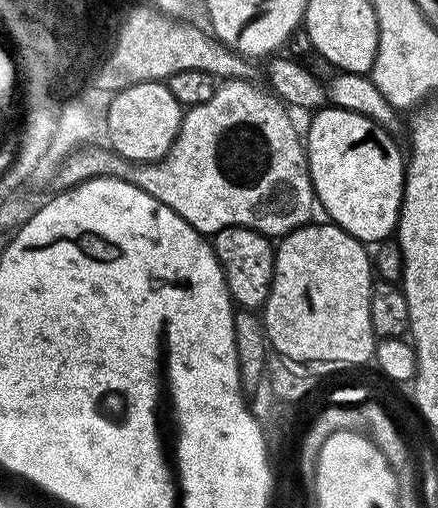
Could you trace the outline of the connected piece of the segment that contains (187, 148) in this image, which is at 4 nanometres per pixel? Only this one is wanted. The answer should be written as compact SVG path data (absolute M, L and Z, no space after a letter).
M229 79L218 86L215 97L211 97L211 101L203 101L203 105L190 107L182 114L181 128L177 134L177 140L174 141L173 148L162 159L157 160L155 163L132 163L130 159L125 159L108 146L81 146L76 151L71 152L60 163L59 170L55 175L55 180L57 179L58 183L56 186L61 189L68 189L76 187L78 183L86 183L89 179L122 179L139 189L143 189L143 193L151 193L151 197L155 197L155 201L167 205L167 209L172 214L183 217L183 221L187 225L191 225L193 230L197 231L200 235L212 237L217 232L228 227L246 227L247 229L255 229L261 235L284 237L310 222L312 207L315 204L313 182L309 180L309 156L305 150L303 135L302 132L297 132L297 127L293 124L293 119L289 114L291 114L290 108L281 102L272 90L256 83L249 83L247 80Z

